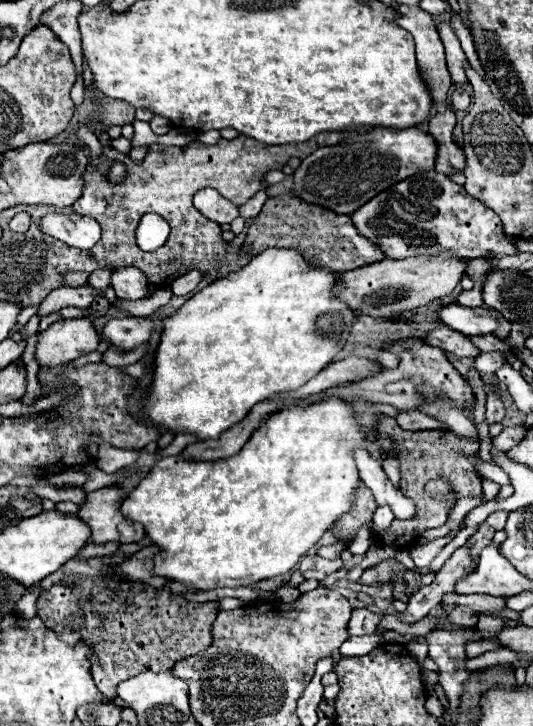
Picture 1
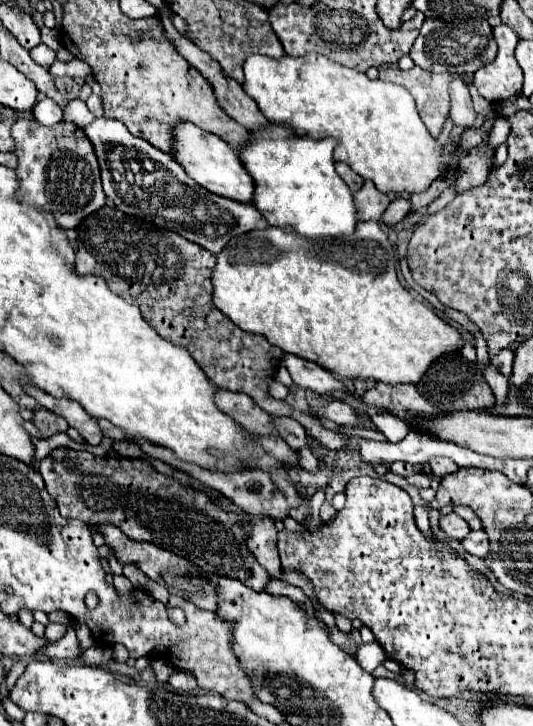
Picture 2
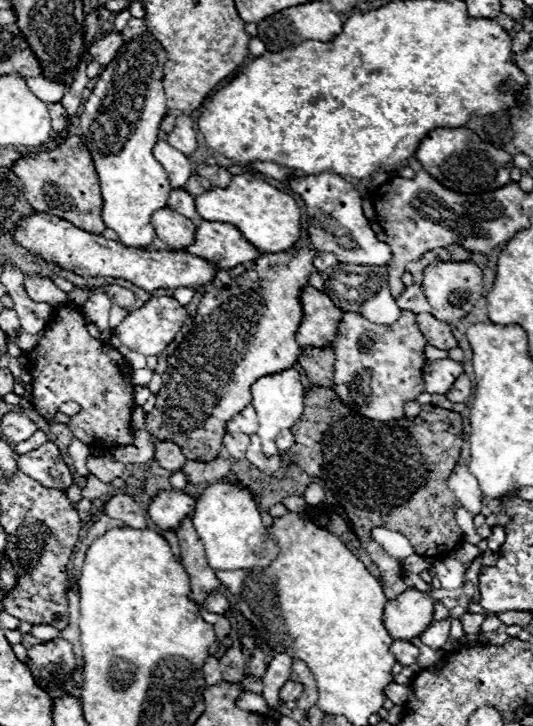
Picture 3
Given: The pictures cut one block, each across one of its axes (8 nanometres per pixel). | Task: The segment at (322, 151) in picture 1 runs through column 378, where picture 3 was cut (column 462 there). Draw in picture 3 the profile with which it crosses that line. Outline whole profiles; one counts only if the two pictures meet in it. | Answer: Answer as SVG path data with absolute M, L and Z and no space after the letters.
M438 128L428 132L416 150L416 160L440 184L462 194L480 194L502 188L510 182L510 170L514 168L514 158L508 152L480 140L478 134L468 128Z

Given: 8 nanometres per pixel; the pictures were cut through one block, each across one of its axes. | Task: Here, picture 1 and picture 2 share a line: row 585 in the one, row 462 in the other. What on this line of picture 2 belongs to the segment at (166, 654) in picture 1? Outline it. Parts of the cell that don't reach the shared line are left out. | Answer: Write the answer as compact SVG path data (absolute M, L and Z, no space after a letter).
M56 448L38 464L38 472L46 482L48 494L56 500L58 510L64 518L78 518L88 526L98 524L114 524L128 538L138 542L154 542L160 548L166 548L196 566L200 566L208 574L236 578L252 590L262 590L270 576L260 564L256 564L254 556L246 548L246 532L248 522L242 520L244 512L236 508L232 502L224 500L224 504L214 504L204 492L194 490L176 482L174 478L166 478L158 474L146 460L130 460L130 458L110 458L110 456L94 456L88 450L72 450L72 448Z

